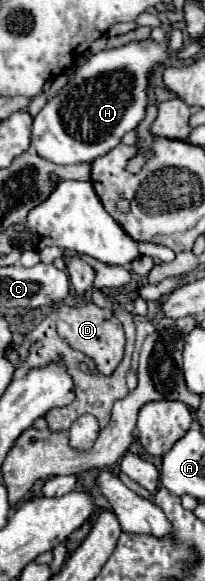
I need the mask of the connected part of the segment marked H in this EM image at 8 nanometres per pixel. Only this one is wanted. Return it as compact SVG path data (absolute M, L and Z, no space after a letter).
M169 39L165 43L143 41L129 43L119 49L105 49L91 55L85 61L85 65L77 69L75 77L37 113L33 129L33 147L37 155L51 163L89 163L97 155L105 155L105 151L111 151L121 141L121 137L143 119L147 105L145 89L149 85L149 75L159 63L163 63L169 57L167 45Z

